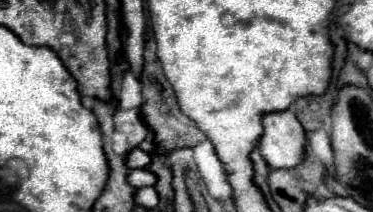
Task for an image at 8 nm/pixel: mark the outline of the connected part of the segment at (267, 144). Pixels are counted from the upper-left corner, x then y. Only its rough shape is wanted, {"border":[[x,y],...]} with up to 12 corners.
{"border":[[291,110],[261,120],[257,150],[269,168],[293,168],[305,130]]}

